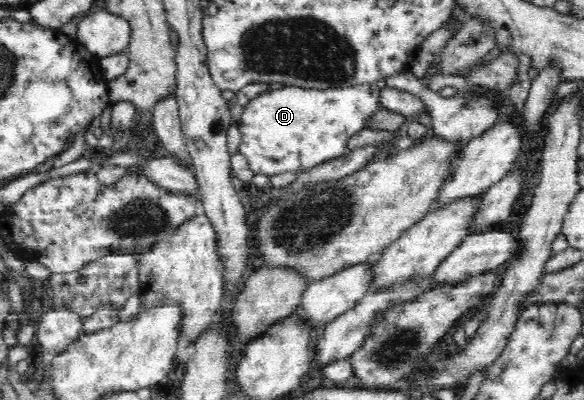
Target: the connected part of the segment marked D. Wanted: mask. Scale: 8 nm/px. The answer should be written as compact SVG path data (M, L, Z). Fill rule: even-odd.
M376 83L357 86L314 89L300 86L287 86L277 90L268 90L251 98L243 107L239 121L241 140L238 152L247 159L248 166L255 174L265 174L267 177L283 172L303 172L347 154L347 141L354 134L366 128L364 122L374 115L380 107L380 89Z

